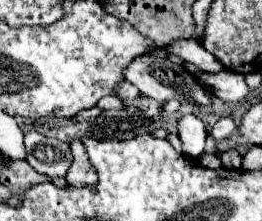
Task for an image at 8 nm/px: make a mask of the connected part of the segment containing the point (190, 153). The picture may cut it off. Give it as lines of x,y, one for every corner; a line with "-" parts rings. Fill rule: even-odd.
184,115
178,121
178,135
182,139
182,151
190,159
198,159
204,153
206,129
196,115

